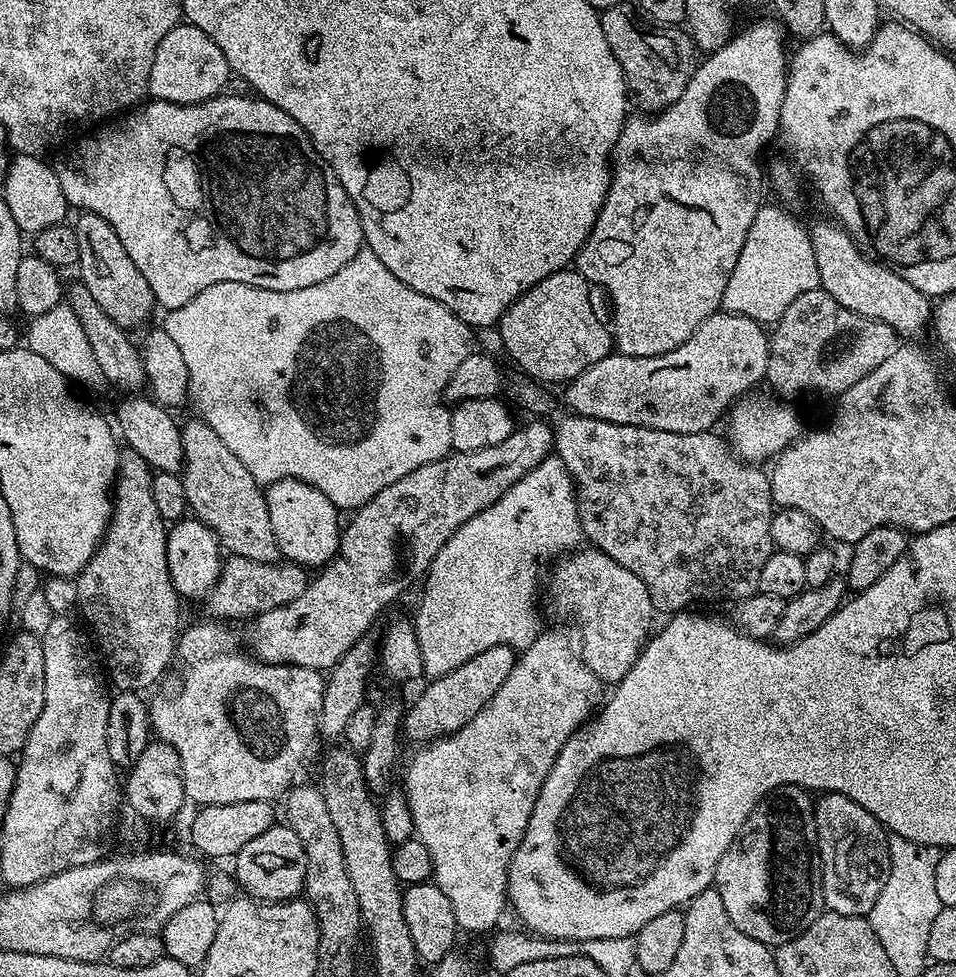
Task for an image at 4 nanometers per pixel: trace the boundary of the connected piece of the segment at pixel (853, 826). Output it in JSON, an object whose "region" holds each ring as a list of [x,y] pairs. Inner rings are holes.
{"region":[[[825,792],[815,801],[816,850],[820,854],[825,905],[851,916],[867,916],[886,886],[890,870],[889,833],[858,802],[837,792]]]}

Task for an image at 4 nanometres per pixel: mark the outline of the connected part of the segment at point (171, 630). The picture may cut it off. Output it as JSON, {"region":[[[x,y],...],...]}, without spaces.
{"region":[[[124,450],[124,451],[121,451],[121,453],[120,453],[120,465],[119,465],[119,466],[118,466],[118,470],[117,470],[117,471],[116,471],[116,482],[115,482],[115,485],[114,485],[114,499],[113,499],[113,502],[112,502],[112,519],[111,519],[111,520],[109,520],[109,521],[108,521],[108,529],[107,529],[107,530],[105,530],[105,531],[104,531],[104,536],[103,536],[103,537],[102,537],[102,539],[100,539],[100,544],[99,544],[99,545],[98,545],[98,546],[97,546],[97,547],[96,547],[96,552],[95,552],[95,553],[94,553],[94,555],[93,555],[93,556],[92,556],[92,557],[91,557],[91,558],[90,558],[90,562],[89,562],[89,563],[88,563],[88,565],[86,565],[86,567],[84,567],[84,569],[82,569],[82,570],[81,570],[81,571],[80,571],[80,574],[79,574],[79,576],[77,576],[77,577],[75,577],[75,580],[74,580],[74,581],[75,581],[75,585],[76,585],[76,590],[77,590],[77,605],[78,605],[78,612],[81,612],[81,614],[82,614],[82,615],[84,615],[84,620],[85,620],[85,621],[84,621],[84,620],[83,620],[83,623],[84,623],[84,624],[85,624],[85,625],[87,625],[87,627],[88,627],[88,628],[89,628],[89,629],[90,629],[90,632],[91,632],[91,628],[90,628],[90,627],[92,627],[92,632],[93,632],[93,633],[92,633],[92,632],[91,632],[91,635],[92,635],[92,636],[93,636],[93,637],[94,637],[94,640],[95,640],[95,636],[94,636],[94,635],[96,635],[96,640],[97,640],[97,642],[98,642],[98,643],[100,643],[100,652],[101,652],[101,653],[100,653],[100,652],[99,652],[99,655],[100,655],[100,656],[101,656],[101,657],[102,657],[102,660],[103,660],[103,656],[102,656],[102,655],[104,655],[104,660],[105,660],[105,661],[104,661],[104,660],[103,660],[103,663],[104,663],[104,664],[105,664],[105,665],[107,665],[107,664],[106,664],[106,663],[108,663],[108,664],[109,664],[109,668],[106,668],[106,676],[107,676],[107,679],[108,679],[108,680],[109,680],[109,681],[111,681],[111,683],[112,683],[112,684],[113,684],[113,685],[115,685],[115,684],[114,684],[114,683],[116,683],[116,684],[117,684],[117,685],[116,685],[116,686],[115,686],[115,687],[116,687],[116,688],[117,688],[117,689],[119,689],[119,691],[121,691],[121,692],[139,692],[139,693],[143,693],[143,692],[144,692],[144,691],[145,691],[145,689],[144,689],[144,688],[148,688],[148,687],[150,687],[150,686],[151,686],[151,684],[152,684],[152,683],[154,683],[154,682],[155,682],[155,680],[156,680],[156,679],[158,679],[158,680],[157,680],[157,681],[159,681],[159,680],[160,680],[160,679],[161,679],[161,677],[163,677],[163,676],[164,676],[164,675],[165,675],[165,673],[167,673],[167,672],[168,672],[168,671],[169,671],[169,669],[168,669],[168,670],[167,670],[167,668],[168,668],[168,663],[170,663],[170,662],[171,662],[171,663],[173,663],[173,660],[174,660],[174,657],[175,657],[175,654],[176,654],[176,645],[177,645],[177,643],[178,643],[178,641],[179,641],[179,638],[180,638],[180,633],[181,633],[181,631],[182,631],[182,623],[181,623],[181,624],[180,624],[180,604],[181,604],[181,605],[182,605],[182,598],[181,598],[181,597],[180,597],[180,596],[179,596],[179,594],[178,594],[178,593],[176,593],[176,591],[175,591],[175,590],[174,590],[174,582],[173,582],[173,581],[172,581],[172,579],[171,579],[171,578],[170,578],[170,570],[169,570],[169,569],[168,569],[168,559],[167,559],[167,558],[166,558],[166,550],[167,550],[167,549],[168,549],[168,528],[167,528],[167,527],[166,527],[166,523],[165,523],[165,520],[164,520],[164,519],[162,519],[162,518],[161,518],[161,517],[160,517],[160,515],[159,515],[159,514],[158,514],[158,509],[156,509],[156,508],[155,508],[155,507],[154,507],[154,494],[150,494],[150,486],[151,486],[151,485],[152,485],[152,474],[153,474],[153,469],[151,469],[151,468],[149,468],[149,466],[148,466],[148,463],[146,463],[146,462],[145,462],[145,461],[144,461],[144,460],[143,460],[143,459],[142,459],[142,458],[141,458],[141,456],[140,456],[140,455],[139,455],[139,454],[138,454],[138,453],[137,453],[137,452],[134,452],[134,451],[131,451],[131,450]]]}

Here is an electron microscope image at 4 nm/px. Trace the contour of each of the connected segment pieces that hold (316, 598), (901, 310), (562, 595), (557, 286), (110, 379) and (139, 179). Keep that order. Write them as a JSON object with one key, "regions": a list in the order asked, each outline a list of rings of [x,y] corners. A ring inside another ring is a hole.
{"regions":[[[[532,418],[525,428],[517,427],[510,434],[510,438],[506,438],[506,442],[498,442],[498,446],[486,446],[486,450],[470,450],[469,452],[449,451],[447,456],[441,456],[432,460],[428,464],[423,464],[420,468],[410,470],[410,474],[406,474],[402,478],[398,478],[398,482],[390,482],[390,486],[386,486],[382,490],[378,490],[378,494],[374,494],[374,498],[370,498],[370,502],[366,502],[360,508],[355,509],[351,513],[352,521],[343,525],[340,533],[340,550],[336,557],[333,558],[323,568],[319,569],[311,577],[310,583],[306,586],[306,590],[302,594],[298,594],[298,598],[294,598],[294,602],[286,602],[286,606],[278,606],[274,610],[266,610],[261,616],[255,617],[251,621],[252,629],[248,632],[248,644],[251,655],[255,659],[260,660],[264,664],[293,664],[294,666],[302,666],[309,668],[318,673],[325,670],[331,670],[332,667],[346,654],[346,650],[350,650],[350,646],[354,646],[354,642],[365,639],[369,635],[368,632],[372,628],[372,622],[379,618],[380,611],[387,606],[391,600],[396,600],[416,579],[423,577],[427,573],[428,566],[433,557],[438,554],[438,550],[442,550],[442,546],[446,546],[448,539],[454,534],[454,530],[458,530],[458,526],[462,526],[466,522],[470,522],[470,518],[474,518],[474,514],[478,514],[482,510],[486,510],[490,506],[494,506],[494,502],[498,502],[498,498],[502,498],[502,494],[506,494],[506,490],[510,490],[510,486],[514,486],[514,482],[521,480],[530,470],[538,467],[547,457],[553,455],[554,452],[554,428],[547,419]]],[[[820,220],[810,228],[814,258],[818,258],[820,287],[838,302],[838,306],[846,306],[846,310],[854,310],[854,314],[862,314],[867,320],[886,322],[901,337],[916,338],[927,324],[929,327],[933,301],[922,294],[918,286],[910,286],[895,268],[866,255],[853,242],[848,231],[839,223],[828,220]]],[[[581,546],[557,559],[551,565],[552,573],[546,576],[546,596],[552,603],[552,608],[560,616],[569,616],[580,631],[578,636],[578,651],[584,664],[597,678],[601,685],[615,686],[620,683],[634,666],[641,650],[653,635],[652,616],[654,609],[650,602],[650,590],[646,590],[641,580],[626,566],[618,566],[614,558],[610,558],[602,550],[591,546]]],[[[555,272],[523,292],[504,312],[498,325],[500,340],[504,343],[509,358],[521,368],[520,372],[525,377],[537,382],[547,382],[549,385],[556,384],[559,380],[570,382],[575,376],[582,374],[582,370],[594,366],[594,362],[602,362],[602,358],[613,355],[614,337],[609,325],[605,321],[604,325],[596,317],[596,312],[592,309],[592,296],[588,291],[589,282],[581,272]]],[[[79,282],[69,283],[66,288],[66,303],[74,310],[74,314],[78,314],[78,322],[82,322],[82,330],[86,333],[86,338],[90,341],[90,350],[94,353],[94,358],[98,362],[98,370],[102,370],[105,381],[120,391],[120,394],[136,394],[145,387],[144,367],[142,366],[142,358],[140,357],[140,348],[131,340],[129,333],[118,326],[118,322],[114,322],[114,318],[110,318],[110,314],[106,314],[106,310],[102,310],[102,306],[98,306],[98,302],[94,302],[94,297],[90,295],[90,290],[86,290],[86,286]]],[[[221,94],[197,104],[175,104],[149,99],[133,107],[121,119],[125,120],[117,128],[112,122],[97,127],[96,136],[88,136],[85,140],[77,139],[73,148],[65,147],[65,152],[54,160],[58,183],[62,185],[62,194],[66,194],[69,205],[73,209],[80,208],[76,210],[98,214],[106,218],[106,222],[110,222],[114,234],[118,234],[122,246],[126,246],[126,254],[130,254],[134,266],[142,270],[142,278],[150,282],[150,290],[154,290],[157,305],[164,310],[186,306],[190,298],[202,294],[206,286],[214,286],[218,282],[246,282],[250,286],[275,292],[302,290],[302,286],[314,286],[317,282],[326,282],[326,278],[338,274],[338,270],[342,270],[342,266],[346,266],[346,262],[350,262],[350,258],[354,258],[354,254],[365,247],[362,222],[354,202],[331,168],[320,159],[306,130],[302,130],[302,126],[298,126],[298,122],[294,122],[294,118],[286,114],[286,110],[278,110],[278,106],[268,100],[261,100],[255,94],[228,95]]]]}

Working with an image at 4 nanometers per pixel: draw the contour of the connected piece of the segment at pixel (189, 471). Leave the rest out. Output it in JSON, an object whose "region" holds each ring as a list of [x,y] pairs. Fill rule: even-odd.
{"region":[[[193,418],[180,428],[184,466],[182,479],[186,486],[186,502],[191,515],[200,520],[215,534],[225,553],[250,558],[254,562],[279,564],[282,557],[278,538],[274,538],[274,526],[270,526],[270,510],[265,489],[246,470],[246,466],[210,430],[205,420]]]}

